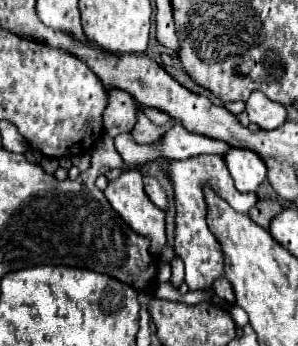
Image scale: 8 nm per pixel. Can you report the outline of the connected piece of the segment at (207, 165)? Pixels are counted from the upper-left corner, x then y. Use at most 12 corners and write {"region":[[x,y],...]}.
{"region":[[221,156],[159,160],[177,208],[175,252],[189,290],[223,276],[223,252],[205,222],[209,184],[237,212]]}

